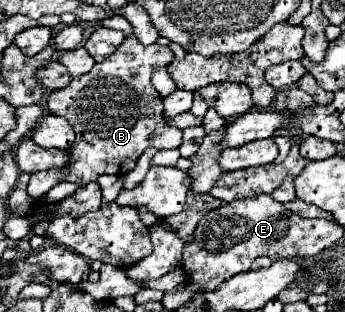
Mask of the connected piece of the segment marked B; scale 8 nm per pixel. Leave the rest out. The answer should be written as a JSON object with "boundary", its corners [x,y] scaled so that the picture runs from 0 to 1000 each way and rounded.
{"boundary":[[[377,112],[319,183],[307,183],[296,202],[278,202],[267,228],[214,247],[191,285],[151,292],[139,311],[145,362],[191,375],[220,420],[220,452],[203,478],[209,535],[93,554],[81,593],[87,631],[110,638],[116,625],[128,625],[128,612],[145,612],[174,580],[249,593],[261,580],[278,580],[301,554],[359,567],[388,542],[417,478],[522,471],[528,420],[481,394],[470,369],[470,311],[435,260],[446,221],[470,221],[499,196],[504,170],[493,163],[493,151],[470,151],[452,138],[417,151],[388,112]]]}

